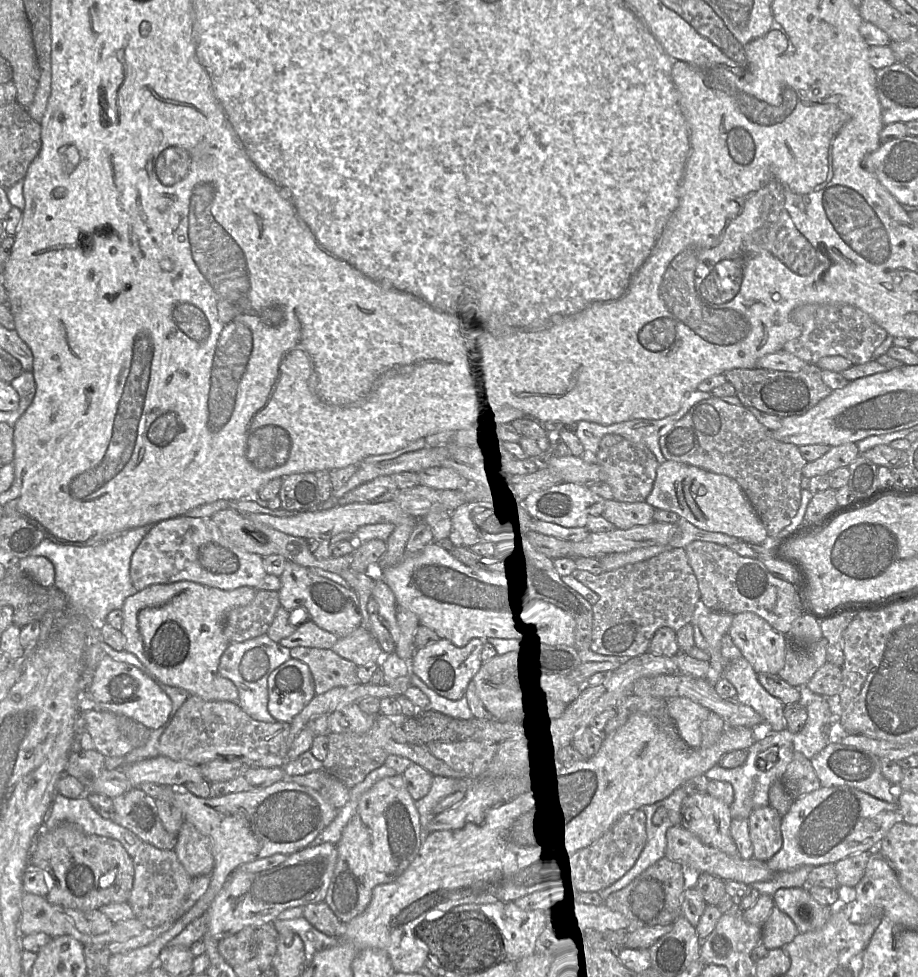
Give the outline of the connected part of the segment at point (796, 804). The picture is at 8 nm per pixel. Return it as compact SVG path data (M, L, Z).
M821 786L794 800L782 817L783 845L766 863L775 873L804 865L834 864L848 856L877 849L891 827L900 820L898 803L877 799L849 786Z

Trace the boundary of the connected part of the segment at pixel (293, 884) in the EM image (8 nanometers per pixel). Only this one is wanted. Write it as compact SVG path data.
M323 843L290 854L281 864L261 872L237 869L206 911L207 933L215 940L221 940L250 925L273 923L288 908L324 901L337 856L336 845Z

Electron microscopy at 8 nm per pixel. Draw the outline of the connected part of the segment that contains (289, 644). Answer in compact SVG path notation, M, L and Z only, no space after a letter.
M308 620L300 625L290 636L281 639L279 644L288 649L299 646L332 649L338 639L333 633Z

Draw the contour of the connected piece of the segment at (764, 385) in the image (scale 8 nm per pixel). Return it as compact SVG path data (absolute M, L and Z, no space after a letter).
M808 363L798 372L736 368L725 372L724 375L734 386L736 396L744 407L752 407L784 418L805 414L831 394L832 389L823 382L821 372L822 370L816 364Z

